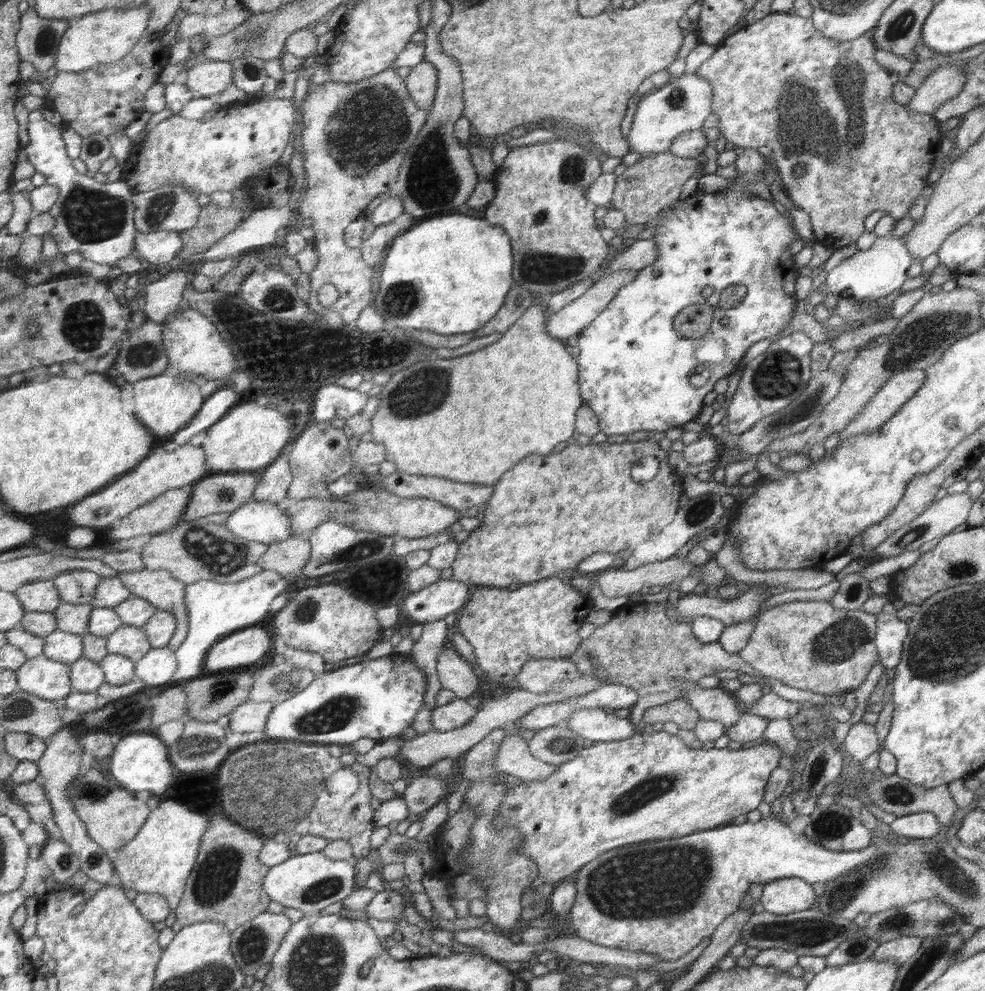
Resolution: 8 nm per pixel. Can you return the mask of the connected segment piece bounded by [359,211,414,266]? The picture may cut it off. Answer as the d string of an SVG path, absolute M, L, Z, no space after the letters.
M404 211L392 222L376 227L372 235L359 248L364 261L368 264L382 266L393 239L412 227L412 222L414 222L414 217Z

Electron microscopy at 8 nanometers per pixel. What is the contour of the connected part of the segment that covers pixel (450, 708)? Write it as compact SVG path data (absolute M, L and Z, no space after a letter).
M455 698L444 706L436 707L431 713L434 731L448 732L456 730L472 720L477 713L476 707L470 705L466 699Z

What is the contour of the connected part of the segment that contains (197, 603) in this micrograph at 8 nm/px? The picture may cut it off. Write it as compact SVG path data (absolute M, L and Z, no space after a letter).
M263 570L256 576L234 584L224 584L206 579L189 584L184 597L184 604L188 611L188 632L184 643L174 651L177 658L177 669L172 675L172 682L190 680L190 678L198 676L202 670L202 664L205 664L206 654L230 632L252 626L252 624L262 622L268 616L272 616L270 602L280 592L284 593L286 586L288 586L288 582L284 575L270 570Z

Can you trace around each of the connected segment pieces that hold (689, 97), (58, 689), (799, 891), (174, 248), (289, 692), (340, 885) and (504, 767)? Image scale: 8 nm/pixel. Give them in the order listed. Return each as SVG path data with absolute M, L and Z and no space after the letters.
M683 74L643 97L637 104L627 136L629 150L646 155L663 153L670 150L673 141L683 132L700 129L706 116L710 116L713 111L710 108L713 106L712 91L713 87L705 77Z
M38 655L15 670L17 686L44 701L66 698L72 693L69 663Z
M798 878L777 879L764 885L760 902L764 912L788 915L816 906L816 889Z
M156 231L136 235L134 249L144 263L164 264L182 251L184 241L179 231Z
M287 663L268 664L266 670L266 674L256 675L248 700L280 704L304 690L316 677L311 670L291 668Z
M323 852L306 855L293 853L291 858L269 868L264 889L270 901L278 902L285 908L296 908L305 914L321 912L326 906L340 902L354 890L354 866L346 860L333 860Z
M510 731L501 742L501 747L498 749L493 762L493 767L501 773L510 774L510 776L515 776L521 780L544 780L556 770L557 765L544 762L532 756L527 741L520 738L517 732Z

